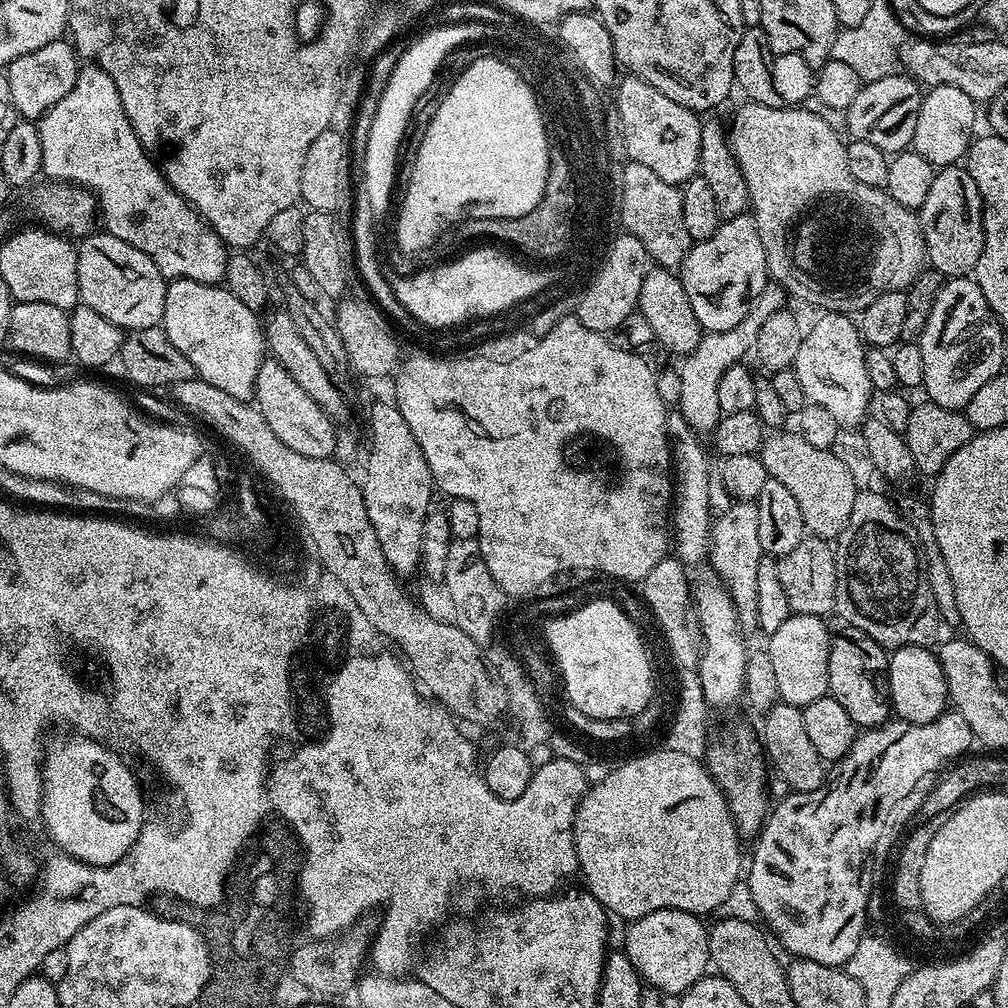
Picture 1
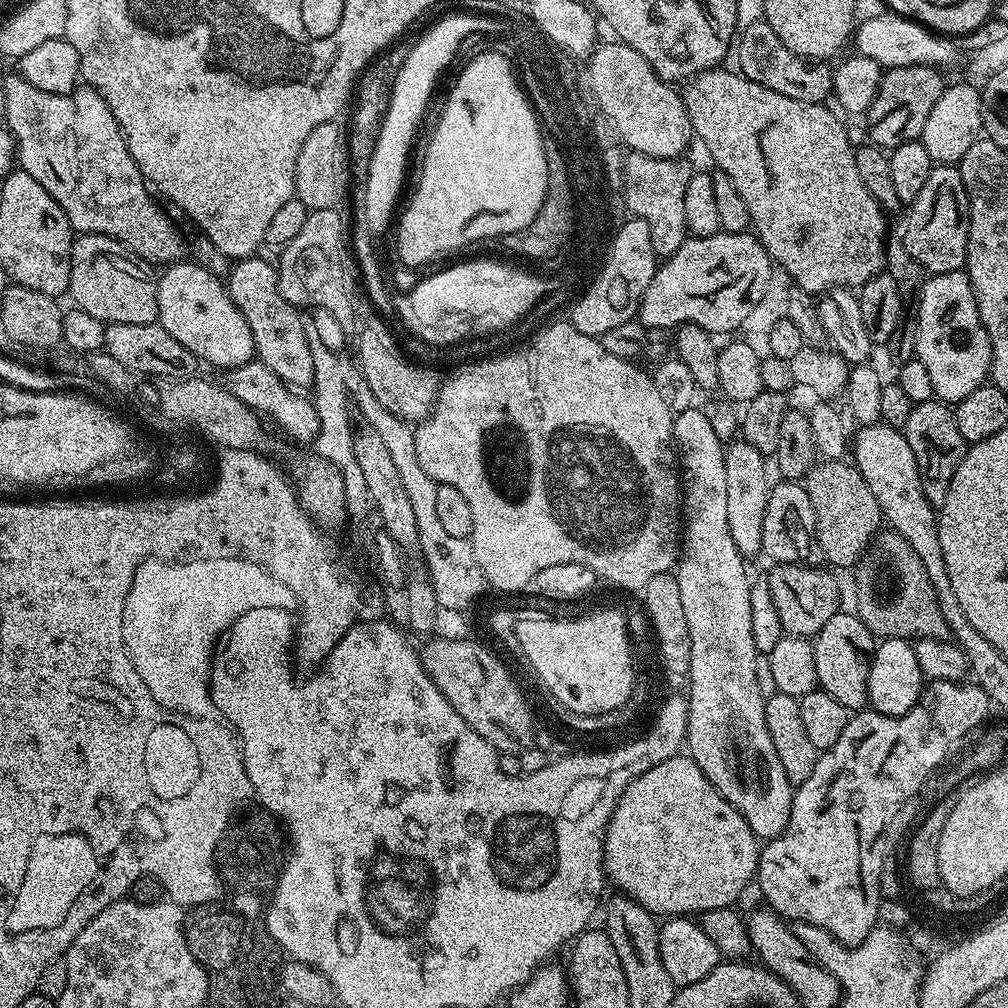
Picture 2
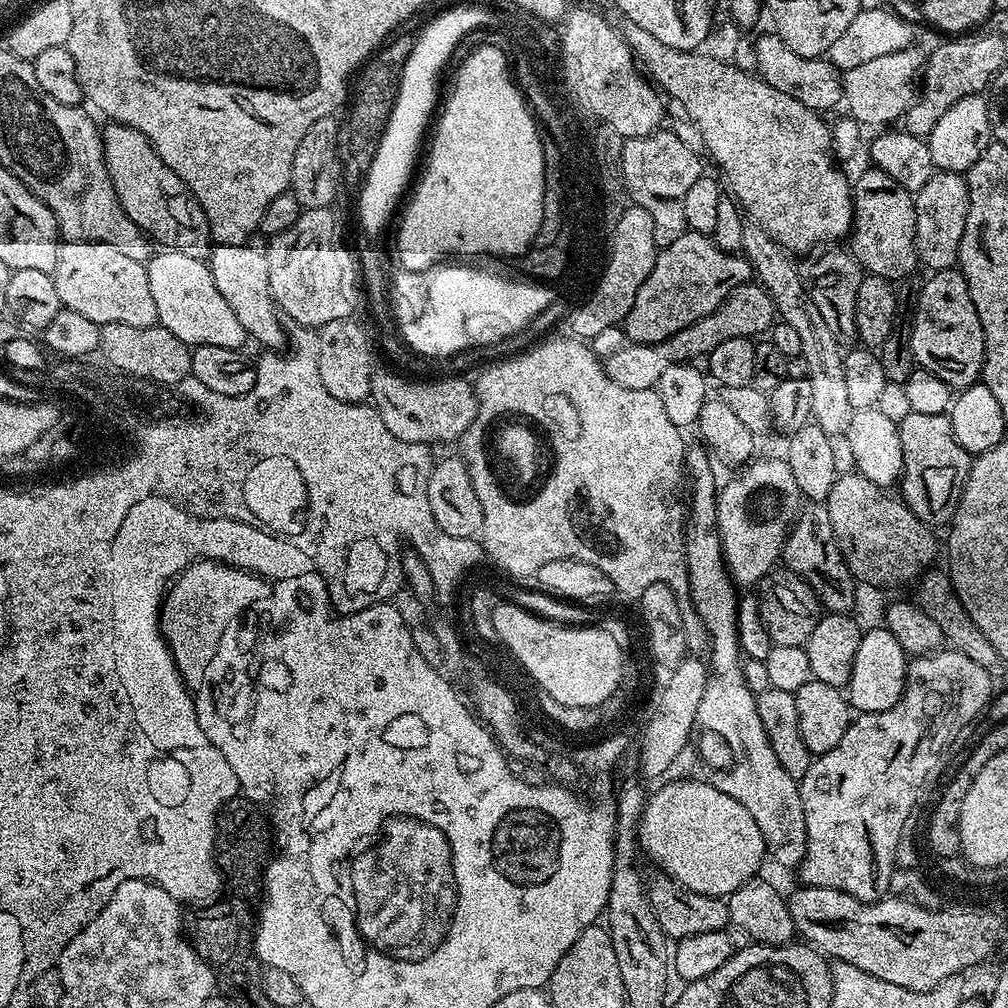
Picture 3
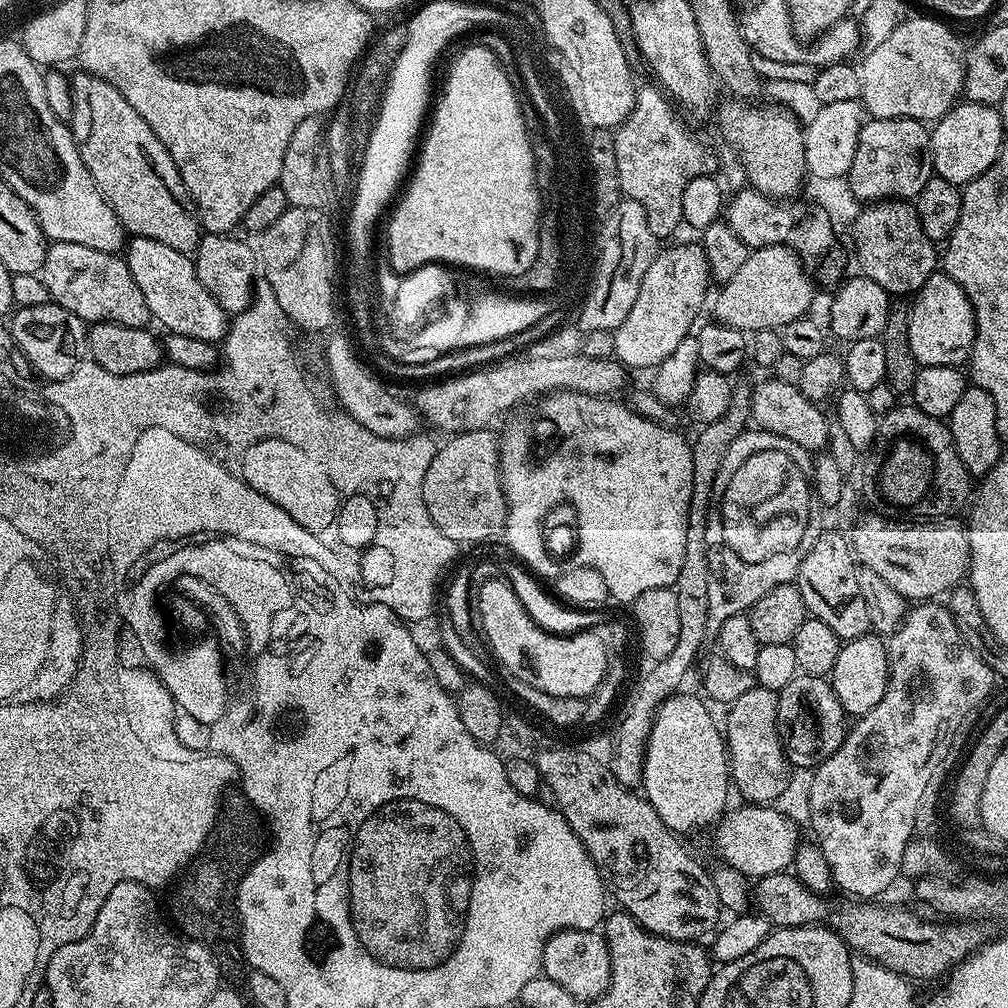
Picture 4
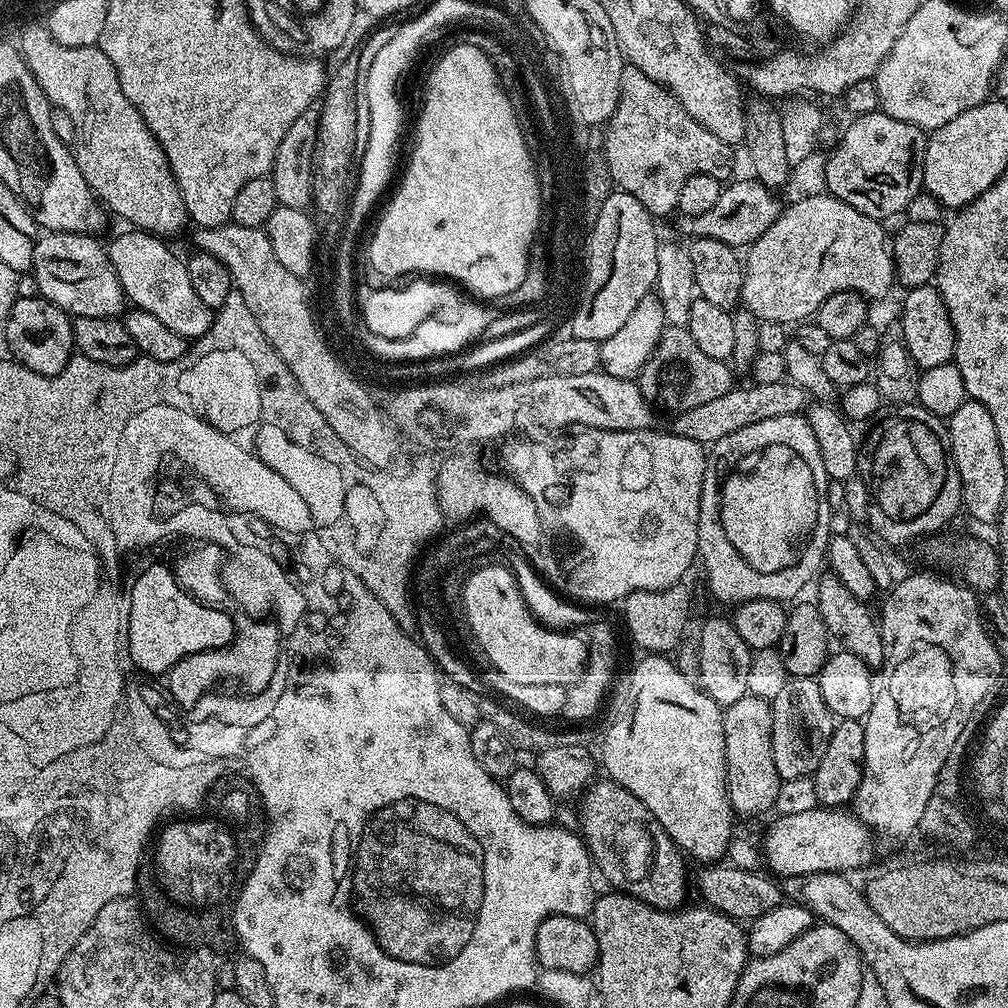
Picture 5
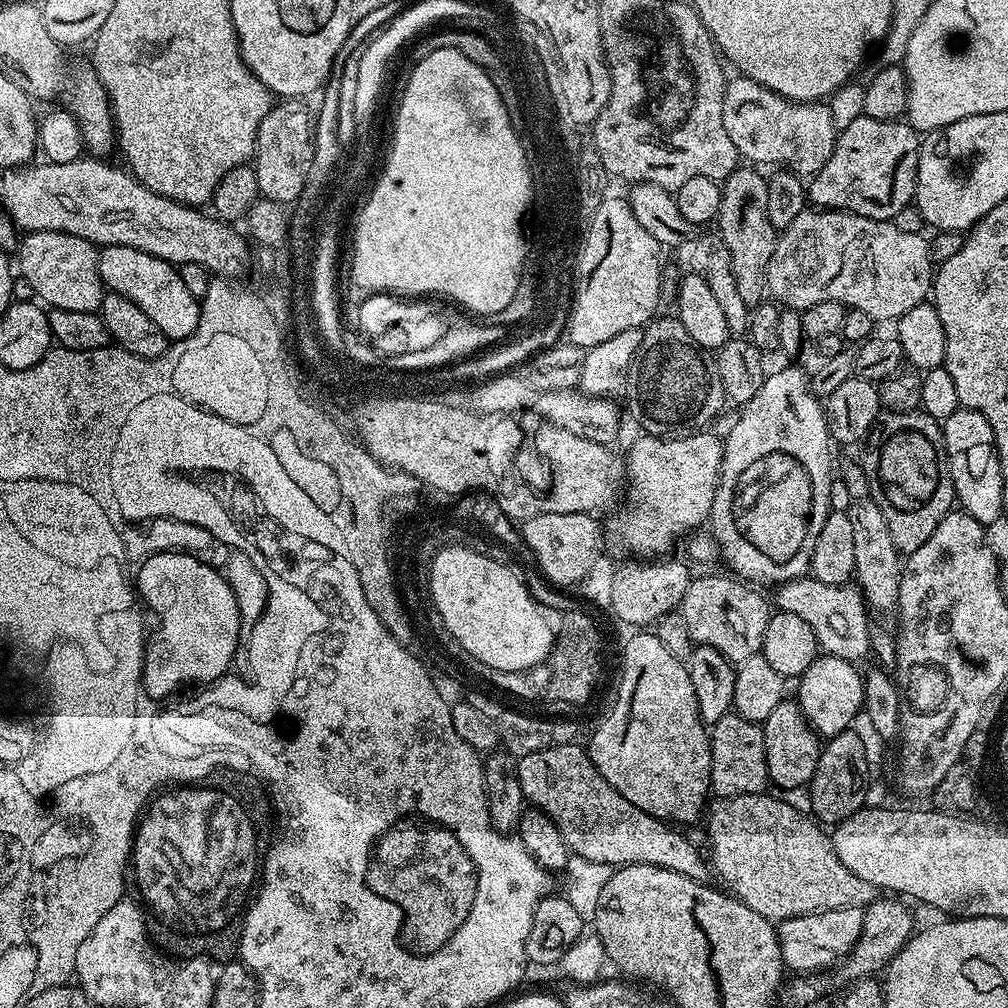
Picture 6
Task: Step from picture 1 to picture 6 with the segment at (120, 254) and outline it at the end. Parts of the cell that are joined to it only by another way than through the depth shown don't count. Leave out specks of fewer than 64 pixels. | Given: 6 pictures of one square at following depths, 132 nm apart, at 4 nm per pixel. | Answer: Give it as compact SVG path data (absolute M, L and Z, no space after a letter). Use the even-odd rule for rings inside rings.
M29 232L19 241L19 252L19 275L20 272L24 275L25 282L41 296L39 299L45 305L75 312L96 312L99 309L106 289L100 277L97 245L65 232Z

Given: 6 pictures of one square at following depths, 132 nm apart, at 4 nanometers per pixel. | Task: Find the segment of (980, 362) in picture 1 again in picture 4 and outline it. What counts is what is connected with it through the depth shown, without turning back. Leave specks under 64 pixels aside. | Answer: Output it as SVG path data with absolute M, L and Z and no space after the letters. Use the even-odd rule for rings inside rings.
M933 272L915 293L908 314L908 337L917 365L955 368L969 363L976 337L974 310L970 298L966 298L966 290L962 290L947 272Z

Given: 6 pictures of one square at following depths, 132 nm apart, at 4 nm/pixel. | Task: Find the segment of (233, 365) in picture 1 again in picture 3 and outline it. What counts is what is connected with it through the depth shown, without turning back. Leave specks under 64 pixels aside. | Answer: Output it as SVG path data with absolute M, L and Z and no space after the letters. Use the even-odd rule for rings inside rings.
M160 250L147 261L150 278L150 294L154 294L154 306L158 306L159 327L170 330L174 338L189 346L226 346L243 349L246 337L242 322L226 303L226 298L214 286L212 269L198 258L190 258L181 252Z

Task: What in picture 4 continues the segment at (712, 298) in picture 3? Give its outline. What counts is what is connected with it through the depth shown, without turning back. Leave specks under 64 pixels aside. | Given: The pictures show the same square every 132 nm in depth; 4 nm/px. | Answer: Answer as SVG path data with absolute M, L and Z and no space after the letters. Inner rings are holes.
M699 243L676 244L673 248L657 251L650 262L646 274L642 274L642 286L638 286L638 298L634 298L634 306L630 306L630 314L622 318L622 322L614 330L614 356L625 368L648 368L655 370L664 359L677 349L678 342L693 331L692 323L708 296L708 259Z

